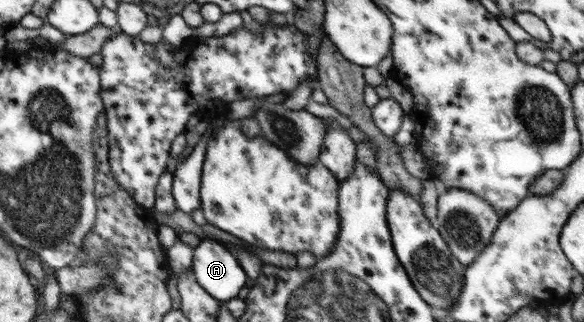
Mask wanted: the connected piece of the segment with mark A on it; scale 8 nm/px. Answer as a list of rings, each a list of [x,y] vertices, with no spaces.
[[[202,239],[194,248],[192,269],[196,282],[220,303],[238,298],[238,294],[248,281],[236,256],[214,239]]]

